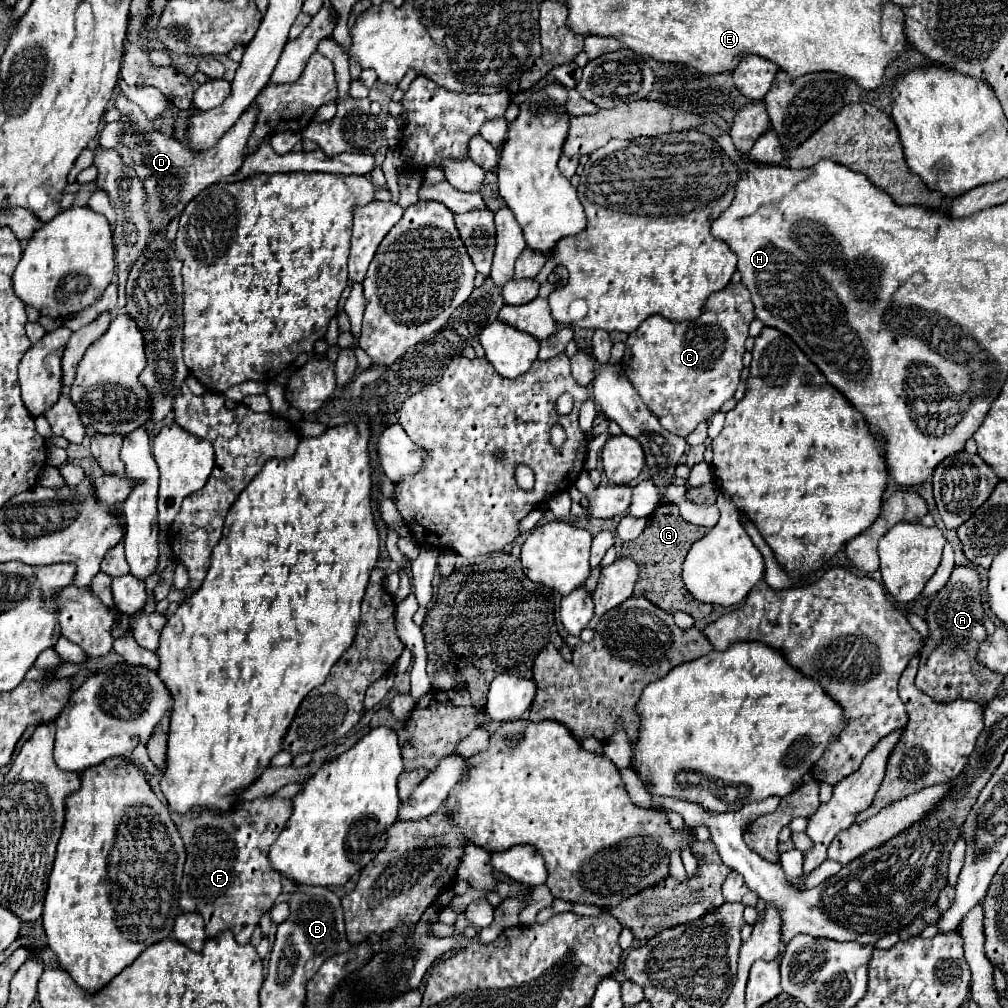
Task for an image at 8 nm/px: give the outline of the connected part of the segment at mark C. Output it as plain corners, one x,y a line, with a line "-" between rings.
729,284
707,298
699,318
675,324
663,316
651,316
629,334
621,368
665,430
687,436
733,396
739,386
741,356
753,318
749,290
743,284

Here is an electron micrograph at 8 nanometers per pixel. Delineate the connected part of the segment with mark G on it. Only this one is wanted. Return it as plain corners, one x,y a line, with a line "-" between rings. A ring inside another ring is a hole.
671,502
659,504
655,508
655,512
649,516
649,522
647,522
647,528
643,530
643,534
631,542
623,542
623,546
621,546
621,558
631,558
639,566
639,580
635,584
633,596
645,596
647,600
651,600
655,606
663,608
665,612
683,610
683,612
691,614
695,620
707,618
713,612
713,606
701,604
695,598
691,598
691,594
685,590
683,578
681,578
681,566
683,566
683,560
685,560
691,544
697,542
699,538
703,538
705,532
707,530
703,526
695,526
695,524
689,524
687,520
683,520
677,504
671,504

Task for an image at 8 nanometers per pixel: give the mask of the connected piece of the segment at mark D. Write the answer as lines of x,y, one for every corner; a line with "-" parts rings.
123,94
115,100
115,106
121,110
123,118
113,124
105,124
105,128
99,134
99,144
101,148
107,150
117,150
127,166
133,166
137,176
143,180
145,190
147,190
147,210
151,218
151,230
157,232
161,230
171,218
179,216
181,210
187,206
187,202
197,196
203,188
211,186
213,182
219,182
223,178
233,176
239,166
243,164
243,154
249,142
249,136
253,132
253,126
257,122
259,108
257,104
251,104
249,110
243,112
239,122
229,130
215,148
195,154
189,152
185,146
181,146
175,138
165,138
159,132
155,132
153,124
145,118
145,114
129,102

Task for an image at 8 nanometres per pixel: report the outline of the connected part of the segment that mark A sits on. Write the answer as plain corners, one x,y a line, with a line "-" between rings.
955,566
951,578
943,590
927,606
925,622
929,626
929,638
921,648
921,664
915,678
915,686
929,694
935,702
955,702
955,700
975,700
981,706
991,702
999,694
1003,678
993,670
987,670
975,658
979,642
987,638
983,618
985,618
985,598
981,596
983,586
979,572
969,566

